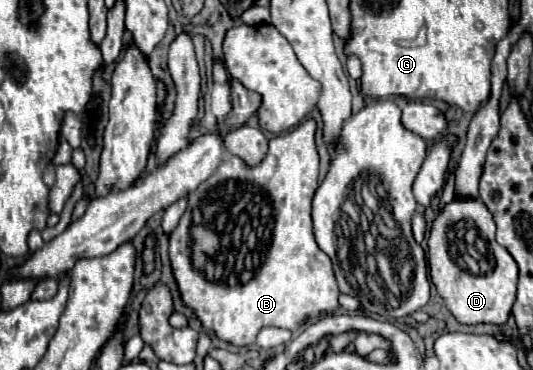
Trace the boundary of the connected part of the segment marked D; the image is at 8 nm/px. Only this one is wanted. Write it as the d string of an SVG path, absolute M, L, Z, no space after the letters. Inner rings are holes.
M453 199L441 215L437 215L431 235L429 235L429 269L431 269L431 281L437 287L437 293L445 299L447 309L453 313L453 317L459 323L467 325L477 325L477 323L495 323L503 325L509 319L511 307L515 303L515 293L517 293L517 263L509 255L509 251L501 245L495 243L495 221L489 209L483 205L479 199ZM459 221L473 221L473 225L481 225L481 239L487 243L487 249L492 253L495 263L489 273L483 275L473 275L469 271L463 271L455 265L455 261L449 257L449 247L447 247L447 237L445 233L449 231L451 225Z

